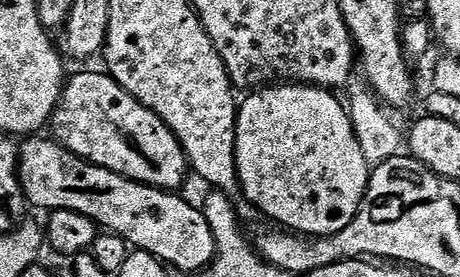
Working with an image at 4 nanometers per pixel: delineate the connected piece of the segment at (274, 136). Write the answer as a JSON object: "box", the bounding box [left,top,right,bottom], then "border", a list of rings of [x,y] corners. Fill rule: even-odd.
{"box":[237,84,371,236],"border":[[[273,84],[270,90],[258,89],[246,102],[240,103],[237,111],[237,178],[241,182],[241,193],[253,206],[257,207],[262,215],[274,218],[276,225],[288,228],[290,231],[306,236],[328,236],[343,232],[347,224],[355,220],[355,216],[361,207],[361,201],[365,199],[365,191],[369,189],[369,175],[371,167],[369,161],[363,156],[363,148],[355,136],[353,121],[349,119],[349,112],[344,101],[336,98],[334,91],[320,86],[308,84]]]}

